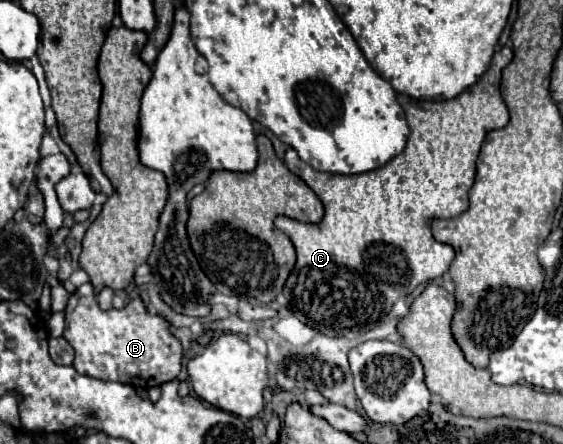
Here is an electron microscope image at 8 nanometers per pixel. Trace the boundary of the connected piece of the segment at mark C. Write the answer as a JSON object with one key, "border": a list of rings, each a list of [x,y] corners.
{"border":[[[499,48],[493,54],[491,66],[481,76],[481,80],[451,100],[427,102],[399,94],[397,100],[403,106],[409,124],[407,146],[403,156],[399,154],[377,170],[351,176],[327,174],[313,170],[307,162],[301,162],[293,148],[285,152],[283,160],[287,168],[305,180],[305,184],[319,196],[325,206],[325,216],[318,224],[302,223],[287,216],[275,218],[275,226],[285,232],[291,242],[295,240],[297,264],[283,286],[283,296],[287,298],[287,306],[295,318],[325,336],[341,336],[345,330],[371,330],[377,326],[377,320],[389,314],[397,298],[411,294],[419,284],[439,278],[447,272],[455,252],[451,246],[439,244],[431,238],[431,220],[459,216],[469,208],[467,194],[475,180],[475,162],[481,142],[487,136],[485,126],[505,126],[509,122],[507,106],[499,94],[499,82],[501,70],[511,62],[511,58],[511,48]]]}

